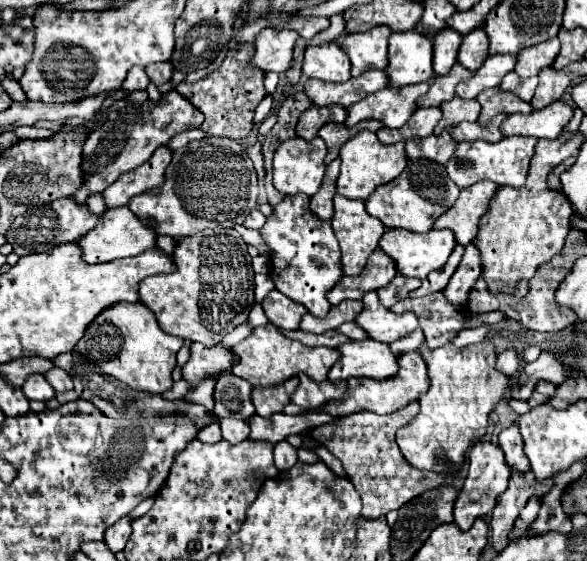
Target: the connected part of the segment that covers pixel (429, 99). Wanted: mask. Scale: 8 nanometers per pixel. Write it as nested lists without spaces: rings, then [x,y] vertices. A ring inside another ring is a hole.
[[[456,62],[454,68],[448,74],[436,78],[436,82],[432,84],[432,88],[430,88],[428,94],[424,94],[424,96],[420,96],[416,100],[418,106],[440,106],[442,102],[452,100],[456,96],[456,92],[454,92],[456,84],[462,82],[462,80],[466,80],[466,78],[470,78],[470,76],[474,76],[474,72],[466,70],[462,64]]]

